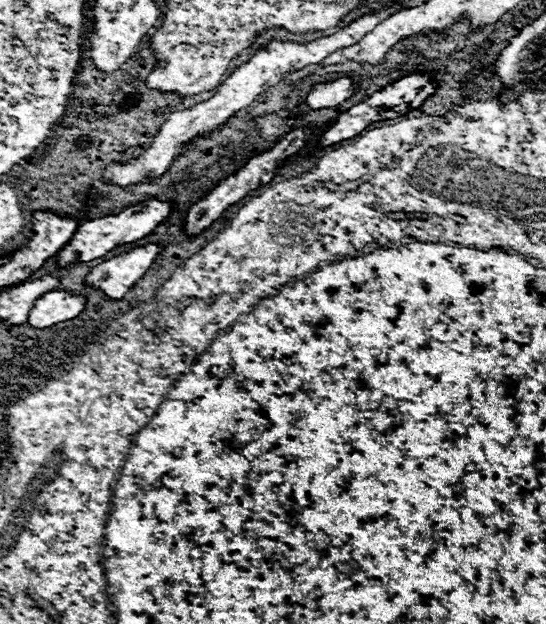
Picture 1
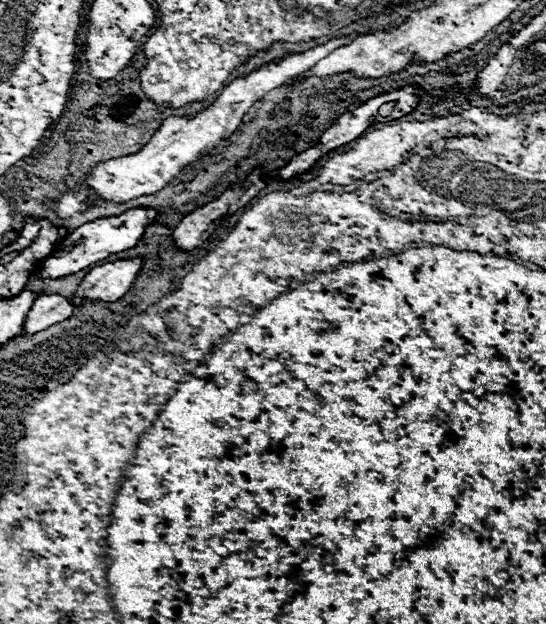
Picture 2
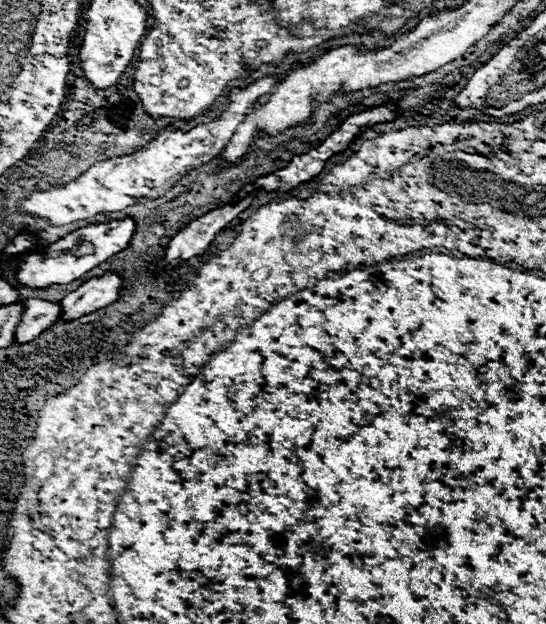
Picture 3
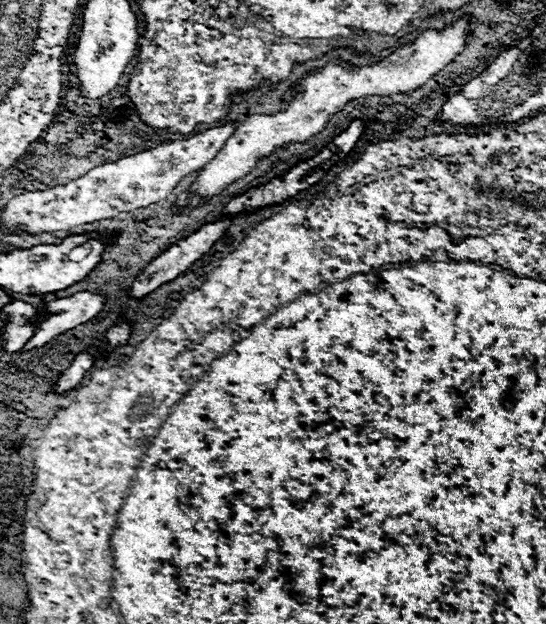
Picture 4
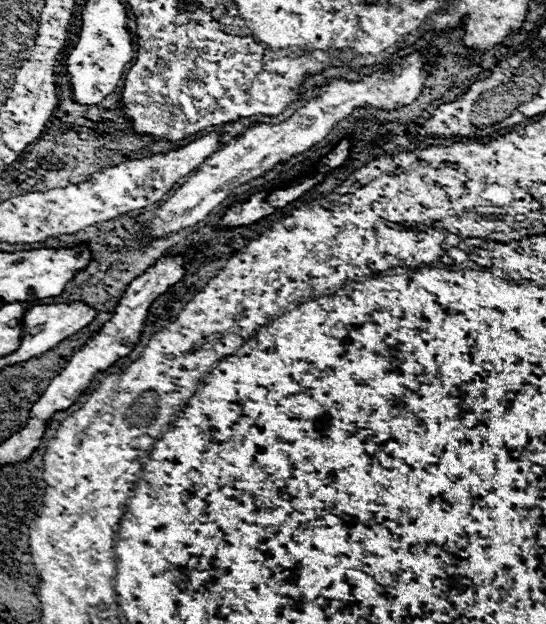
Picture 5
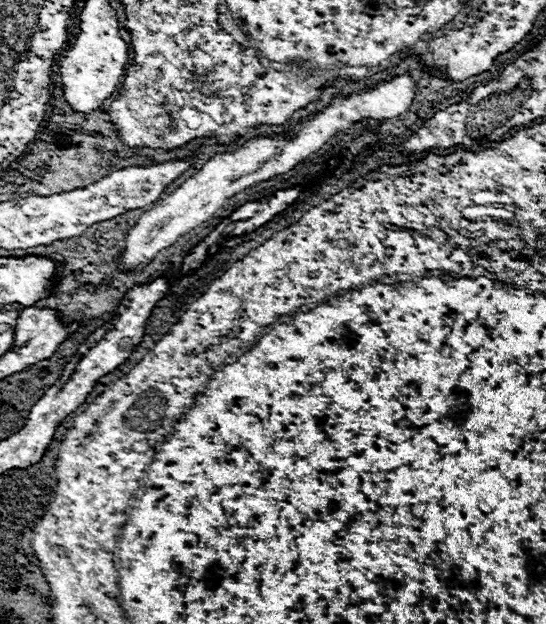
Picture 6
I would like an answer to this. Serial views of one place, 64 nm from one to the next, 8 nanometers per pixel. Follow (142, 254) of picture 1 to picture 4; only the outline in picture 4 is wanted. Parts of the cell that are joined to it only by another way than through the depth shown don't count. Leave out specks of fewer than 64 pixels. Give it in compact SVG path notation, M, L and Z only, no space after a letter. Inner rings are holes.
M88 290L48 302L48 306L44 306L44 310L48 310L48 318L40 318L40 330L36 330L32 342L28 342L24 350L42 346L44 342L50 342L56 334L62 334L72 326L92 320L104 310L104 304L106 304L104 294L92 294Z

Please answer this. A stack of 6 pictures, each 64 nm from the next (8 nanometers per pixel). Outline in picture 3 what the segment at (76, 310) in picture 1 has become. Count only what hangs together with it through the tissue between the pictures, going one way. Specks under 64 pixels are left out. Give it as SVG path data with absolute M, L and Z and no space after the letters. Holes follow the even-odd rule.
M30 298L26 300L24 318L20 320L20 326L16 328L16 344L30 342L44 330L48 330L54 322L58 322L62 316L60 302Z

